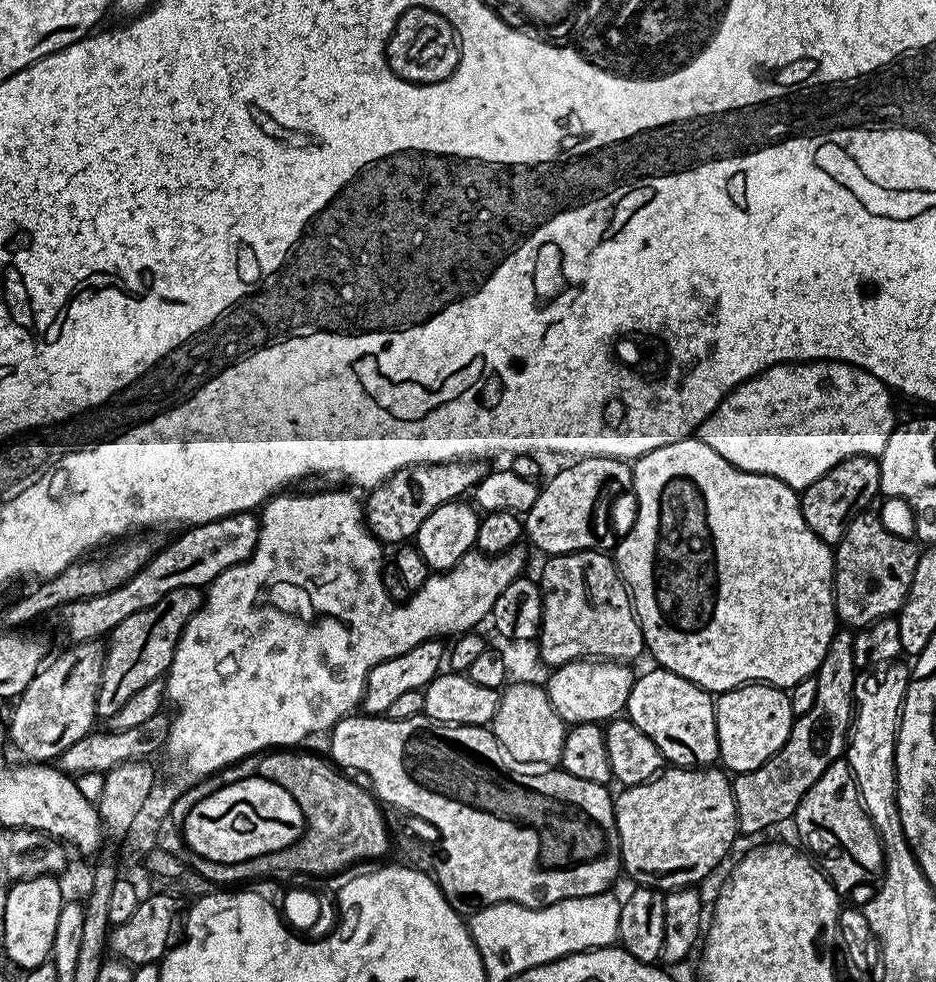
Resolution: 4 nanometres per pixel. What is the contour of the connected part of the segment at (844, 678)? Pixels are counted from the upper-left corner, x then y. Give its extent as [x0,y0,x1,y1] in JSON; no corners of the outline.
[732,630,858,836]

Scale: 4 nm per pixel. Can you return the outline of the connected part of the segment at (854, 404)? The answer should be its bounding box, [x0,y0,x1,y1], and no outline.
[698,360,894,490]

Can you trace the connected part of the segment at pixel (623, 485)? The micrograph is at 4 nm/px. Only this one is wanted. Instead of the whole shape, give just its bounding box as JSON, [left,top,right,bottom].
[523,456,632,556]

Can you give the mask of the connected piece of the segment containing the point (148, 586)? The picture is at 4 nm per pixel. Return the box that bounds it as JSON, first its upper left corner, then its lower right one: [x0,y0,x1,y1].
[63,512,260,641]

